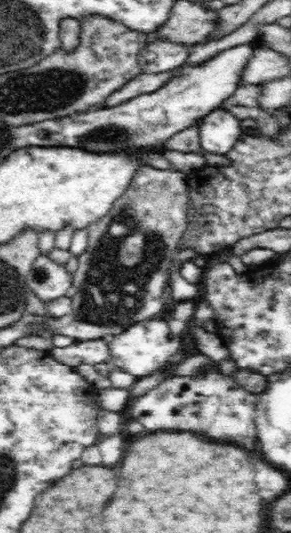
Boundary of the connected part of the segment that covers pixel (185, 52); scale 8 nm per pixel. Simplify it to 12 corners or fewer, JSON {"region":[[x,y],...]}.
{"region":[[158,37],[142,53],[145,71],[181,66],[189,43]]}

